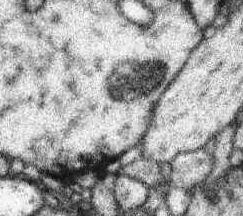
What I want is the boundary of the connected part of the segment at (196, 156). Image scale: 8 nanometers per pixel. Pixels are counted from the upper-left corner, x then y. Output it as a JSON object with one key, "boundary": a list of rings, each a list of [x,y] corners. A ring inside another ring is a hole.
{"boundary":[[[205,148],[177,155],[165,170],[171,186],[191,190],[201,186],[213,171],[214,157]]]}

